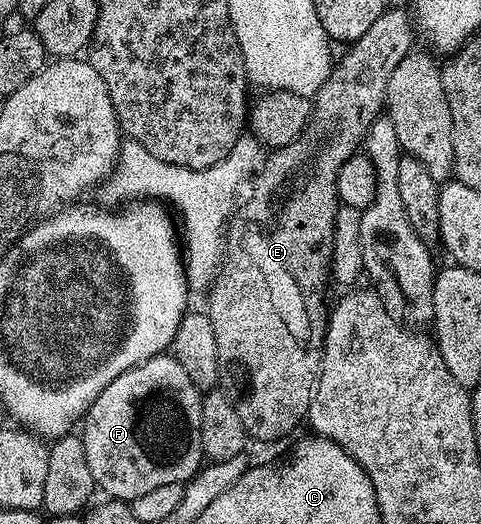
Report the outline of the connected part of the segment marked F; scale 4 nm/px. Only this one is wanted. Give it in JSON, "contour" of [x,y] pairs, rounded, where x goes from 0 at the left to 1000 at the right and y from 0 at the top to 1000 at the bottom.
{"contour":[[[360,677],[314,681],[301,693],[293,693],[268,708],[260,708],[260,716],[247,716],[243,723],[235,723],[235,731],[227,731],[227,739],[218,739],[218,746],[210,746],[210,754],[202,754],[198,767],[181,779],[181,786],[168,803],[168,819],[173,811],[168,832],[177,845],[177,872],[185,876],[185,899],[193,899],[193,914],[200,927],[212,939],[216,933],[222,939],[216,943],[225,950],[270,960],[277,952],[285,952],[285,945],[304,945],[306,939],[318,937],[326,929],[337,929],[343,922],[380,926],[395,918],[414,901],[426,880],[418,842],[422,761],[424,752],[401,731],[401,723],[393,723],[393,708],[385,708],[385,700],[376,700],[376,693]]]}

